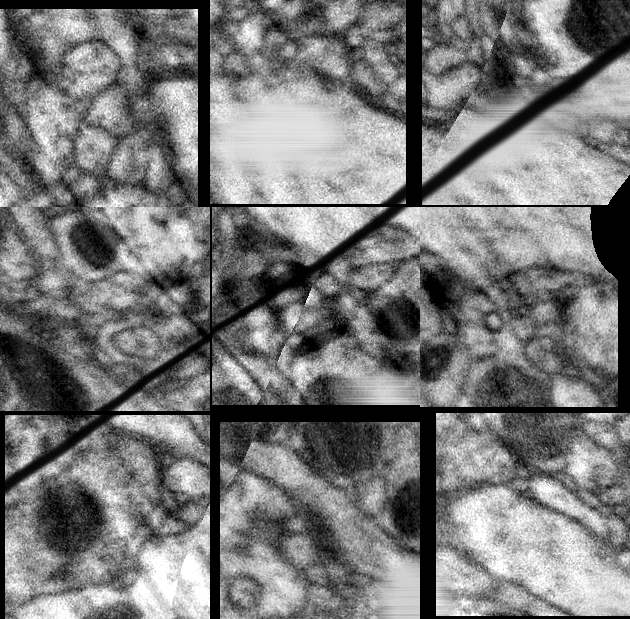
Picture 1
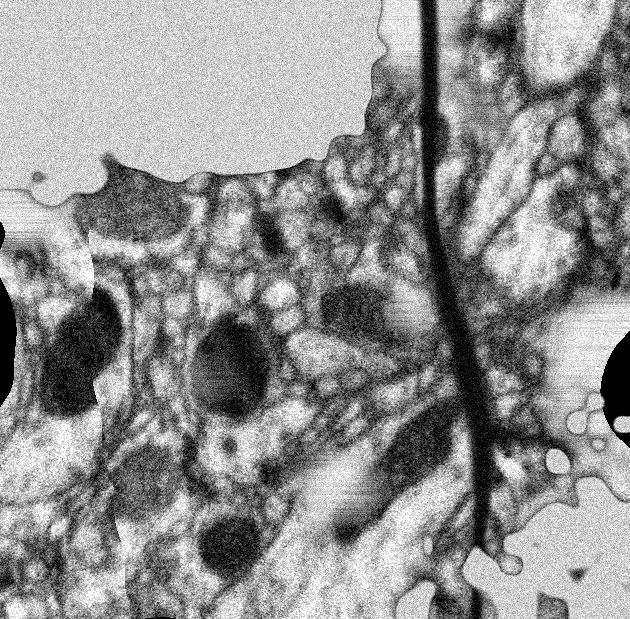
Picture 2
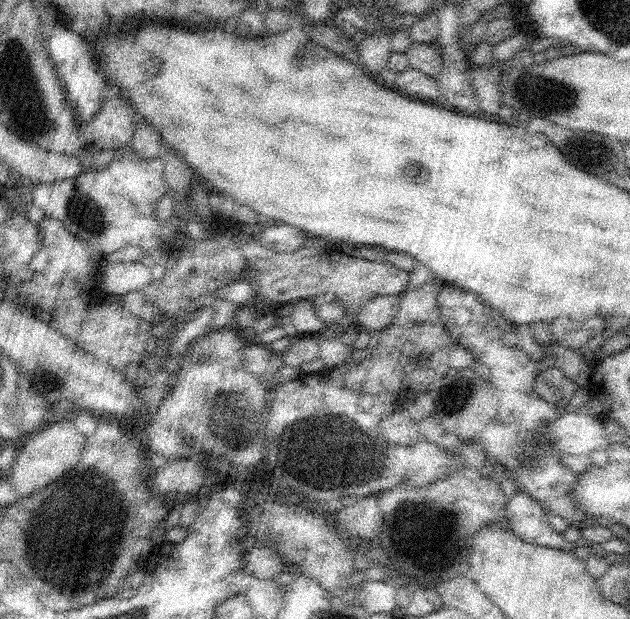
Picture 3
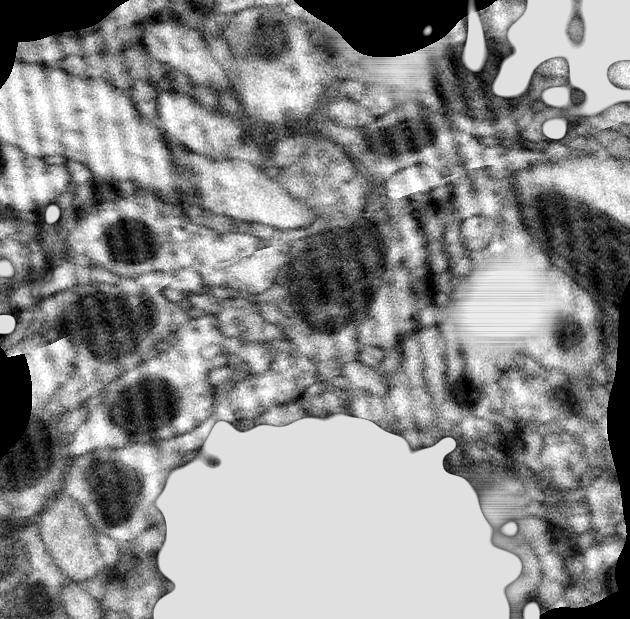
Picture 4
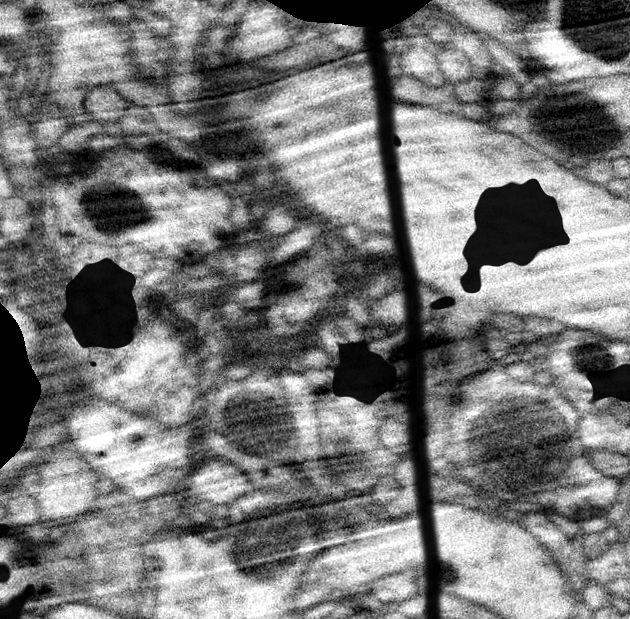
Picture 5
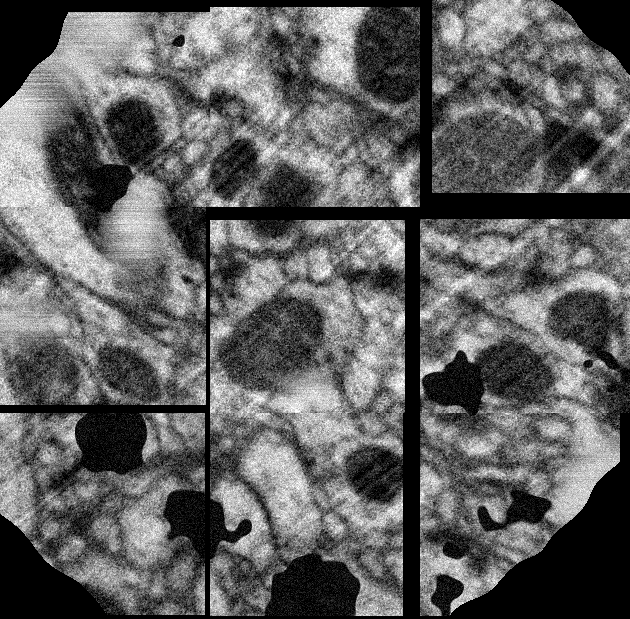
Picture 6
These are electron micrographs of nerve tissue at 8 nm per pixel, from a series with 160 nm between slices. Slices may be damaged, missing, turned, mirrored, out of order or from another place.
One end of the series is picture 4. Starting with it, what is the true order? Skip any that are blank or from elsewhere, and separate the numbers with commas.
4, 6, 2, 5, 1, 3

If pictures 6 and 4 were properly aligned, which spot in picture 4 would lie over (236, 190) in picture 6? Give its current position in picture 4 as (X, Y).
(465, 350)

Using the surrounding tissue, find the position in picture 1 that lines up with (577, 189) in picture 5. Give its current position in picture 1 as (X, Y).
(580, 146)

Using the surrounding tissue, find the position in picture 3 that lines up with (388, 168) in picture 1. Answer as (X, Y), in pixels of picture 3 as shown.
(406, 144)

